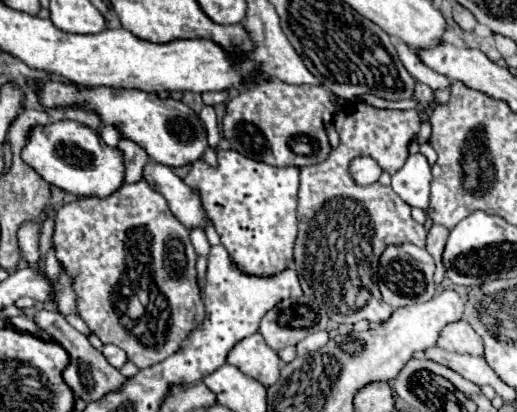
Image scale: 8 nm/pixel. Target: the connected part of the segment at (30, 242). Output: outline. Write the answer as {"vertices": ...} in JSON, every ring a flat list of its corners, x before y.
{"vertices":[[28,222,18,232,20,240,20,254,28,264,36,264,40,260,38,250,38,238,40,238,40,222]]}

